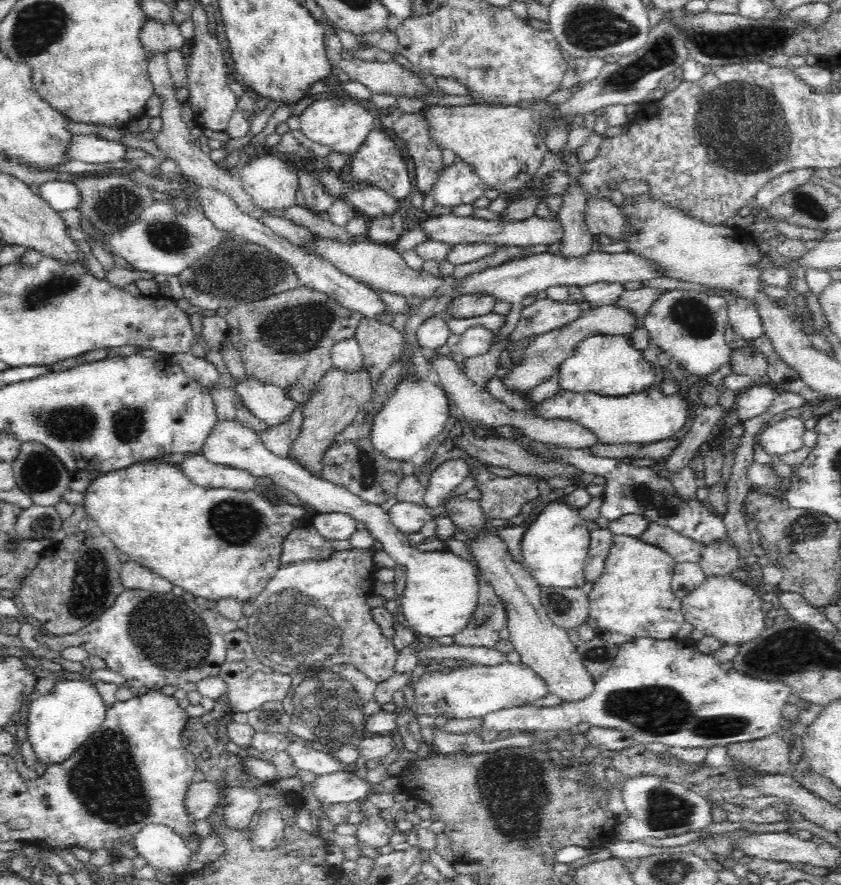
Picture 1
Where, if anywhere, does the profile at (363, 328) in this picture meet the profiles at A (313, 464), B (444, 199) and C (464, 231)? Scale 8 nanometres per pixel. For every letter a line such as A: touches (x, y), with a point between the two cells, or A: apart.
A: touches (369, 373)
B: apart
C: apart

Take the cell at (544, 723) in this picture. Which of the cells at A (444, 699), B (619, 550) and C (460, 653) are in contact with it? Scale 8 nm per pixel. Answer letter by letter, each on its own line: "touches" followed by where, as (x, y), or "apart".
A: touches (499, 709)
B: touches (648, 637)
C: apart

